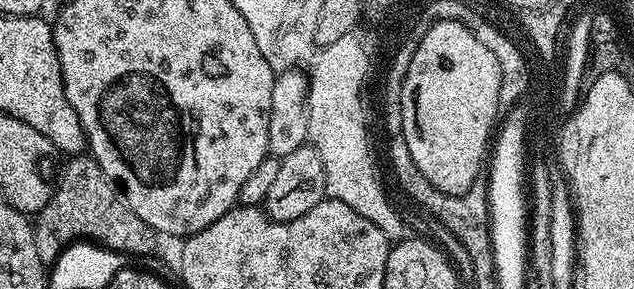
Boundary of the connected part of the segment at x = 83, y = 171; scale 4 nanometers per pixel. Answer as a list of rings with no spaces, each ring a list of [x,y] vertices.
[[[71,156],[66,159],[63,171],[59,174],[59,191],[52,193],[50,200],[34,215],[33,225],[35,228],[35,239],[37,240],[37,253],[40,254],[44,264],[54,264],[61,256],[64,249],[75,242],[98,243],[108,250],[114,250],[122,256],[128,254],[151,254],[155,250],[157,235],[133,208],[123,198],[114,182],[105,176],[105,172],[97,164],[97,160],[90,156]]]

